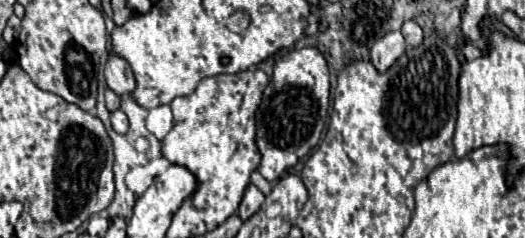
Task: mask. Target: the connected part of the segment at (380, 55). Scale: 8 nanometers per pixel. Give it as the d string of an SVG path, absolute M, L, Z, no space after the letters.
M399 30L385 34L381 40L377 40L371 48L371 62L375 64L375 68L379 72L385 72L403 52L405 52L407 44L405 38Z

